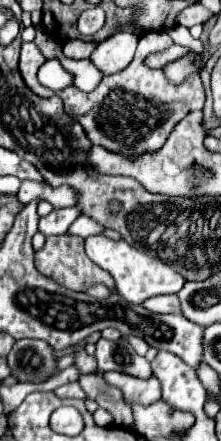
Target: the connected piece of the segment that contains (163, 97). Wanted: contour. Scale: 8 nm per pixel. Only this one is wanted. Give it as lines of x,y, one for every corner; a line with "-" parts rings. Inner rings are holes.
166,31
145,33
139,38
133,61
123,71
105,75
99,87
91,93
83,93
75,85
69,85
61,91
43,87
37,79
37,71
45,63
45,55
35,43
23,43
19,71
27,87
31,87
31,91
35,91
37,95
59,95
67,107
67,113
71,113
71,117
75,117
83,125
91,143
107,147
111,151
119,151
123,155
139,155
143,151
157,151
159,147
163,147
171,129
193,109
203,109
205,103
205,89
200,73
193,73
193,77
183,83
183,87
173,87
167,83
161,69
151,69
144,63
149,54
164,51
173,43
-
109,93
111,99
105,99

